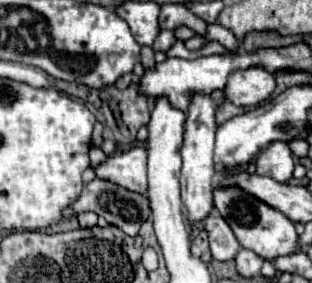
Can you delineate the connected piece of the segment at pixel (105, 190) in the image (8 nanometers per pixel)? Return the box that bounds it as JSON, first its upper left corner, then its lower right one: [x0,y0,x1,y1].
[63,179,151,237]

